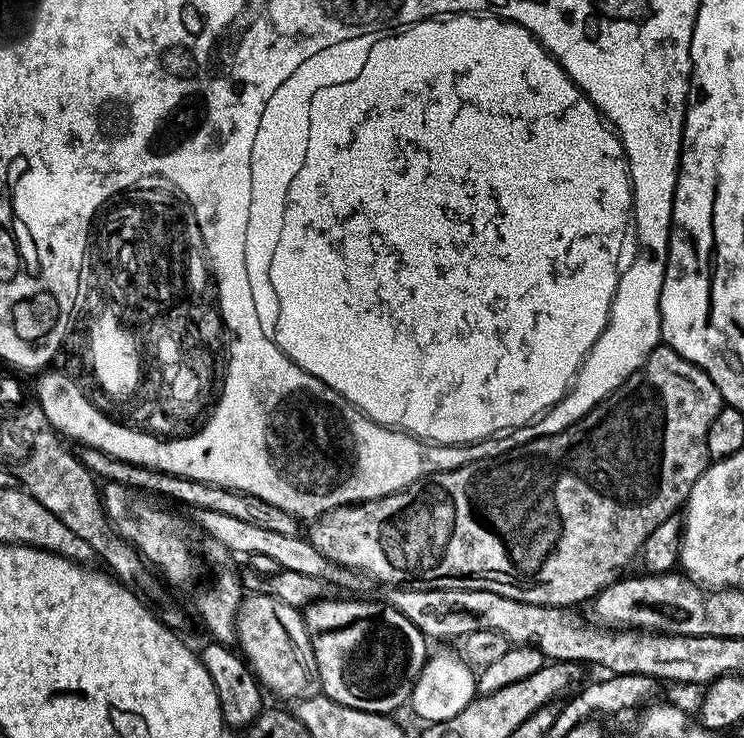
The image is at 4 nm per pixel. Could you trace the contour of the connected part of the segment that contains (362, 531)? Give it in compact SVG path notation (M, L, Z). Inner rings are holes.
M658 346L646 358L644 365L622 386L618 386L602 402L598 402L578 422L574 422L566 430L555 432L549 436L539 436L530 442L518 445L511 452L503 452L497 456L487 456L485 460L472 460L460 468L451 468L449 472L434 472L416 480L397 492L379 496L377 500L361 500L358 504L343 504L331 508L311 521L312 529L306 532L306 539L325 556L330 563L338 567L350 568L361 572L373 580L381 580L387 586L435 586L438 588L461 588L462 590L486 590L494 594L502 594L506 598L514 598L523 604L537 604L547 608L572 608L602 591L607 584L613 584L621 575L620 572L633 559L639 557L640 547L654 534L654 526L666 522L666 518L677 515L684 507L694 482L709 466L706 450L706 430L710 430L710 422L720 412L722 401L718 386L710 382L707 374L694 362L682 358L672 348Z

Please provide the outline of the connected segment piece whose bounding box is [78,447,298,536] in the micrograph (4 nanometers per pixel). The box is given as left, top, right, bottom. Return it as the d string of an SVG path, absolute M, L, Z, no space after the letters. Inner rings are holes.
M81 447L78 455L93 476L109 484L121 484L127 488L134 488L137 492L163 498L165 501L177 500L178 503L185 504L189 510L215 510L218 514L239 518L240 521L250 522L251 525L258 526L259 529L270 530L271 533L297 535L297 517L291 516L286 510L278 510L278 506L270 506L270 502L262 502L262 498L254 498L245 492L236 492L233 488L198 482L194 478L175 476L169 472L147 468L141 464L131 464L125 460L114 458L97 448ZM160 496L165 496L165 498Z

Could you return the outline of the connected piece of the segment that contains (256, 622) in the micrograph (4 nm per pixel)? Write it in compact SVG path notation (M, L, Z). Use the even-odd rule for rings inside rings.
M245 595L236 615L236 640L252 673L269 693L289 702L313 695L318 684L316 659L301 609L286 606L286 602L278 602L273 596Z

